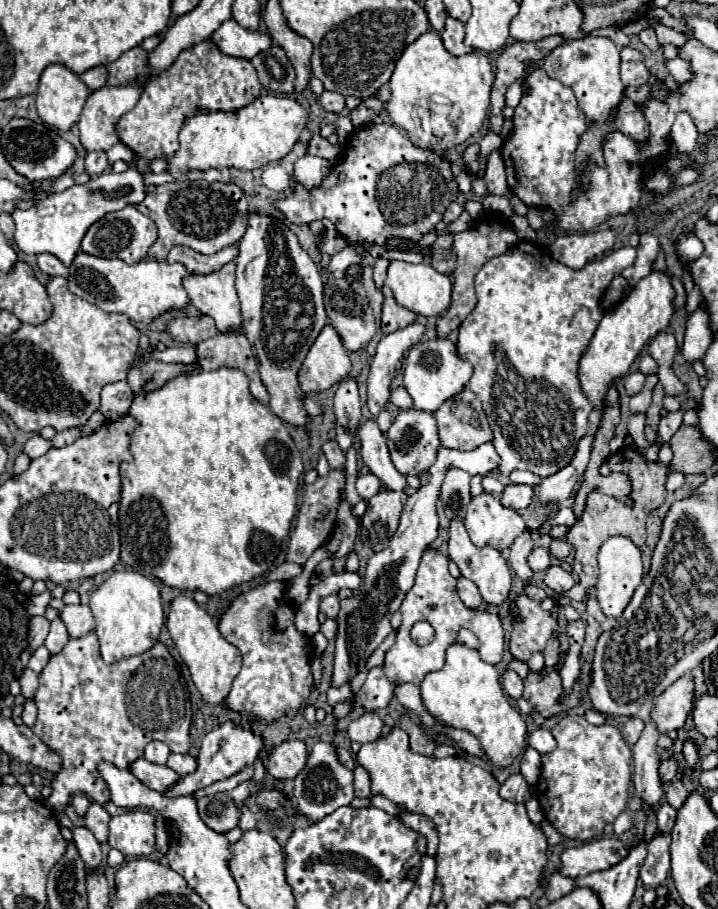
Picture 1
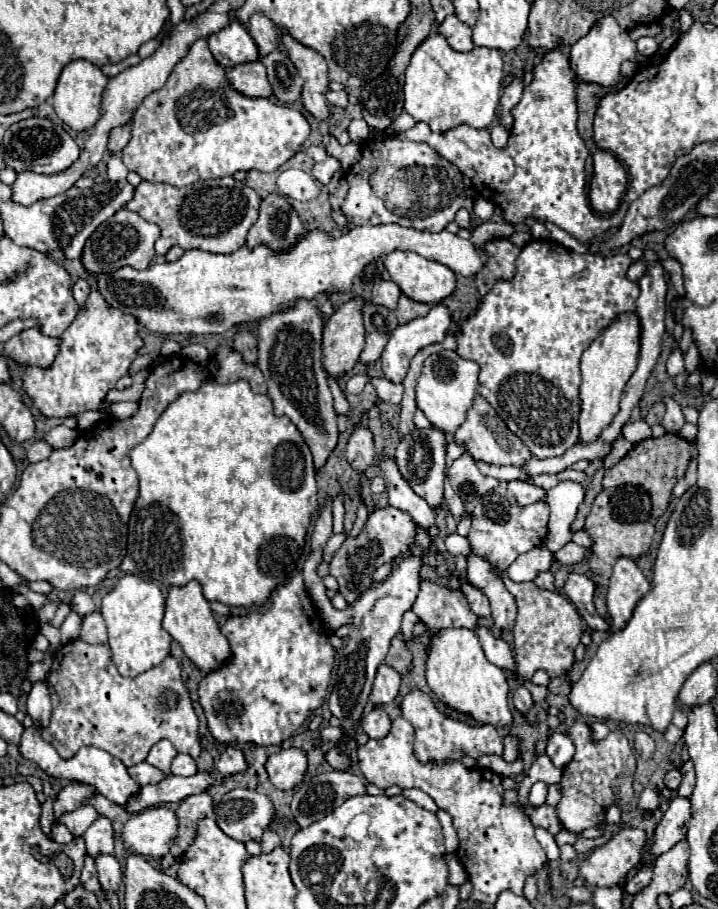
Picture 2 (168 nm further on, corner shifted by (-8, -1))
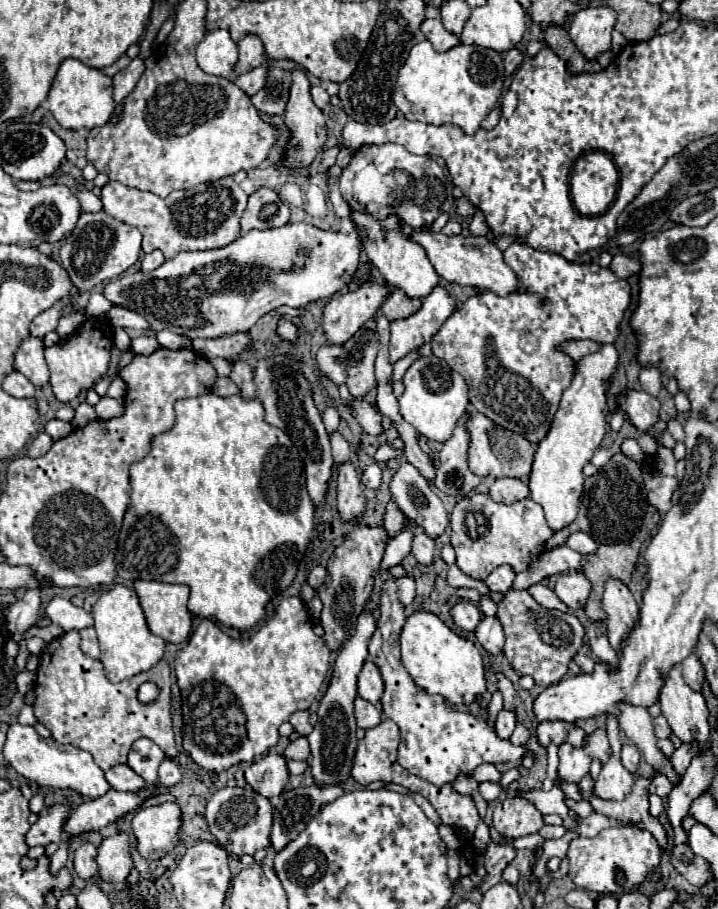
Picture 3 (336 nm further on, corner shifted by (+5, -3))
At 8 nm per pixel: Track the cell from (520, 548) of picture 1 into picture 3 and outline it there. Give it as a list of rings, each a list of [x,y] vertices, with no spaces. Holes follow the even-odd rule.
[[[541,583],[531,585],[527,591],[529,591],[529,595],[531,595],[539,605],[543,605],[543,607],[547,607],[547,609],[559,609],[559,611],[563,611],[563,613],[569,611],[569,607],[555,595],[555,591],[549,589],[549,587],[545,587],[545,585],[541,585]]]

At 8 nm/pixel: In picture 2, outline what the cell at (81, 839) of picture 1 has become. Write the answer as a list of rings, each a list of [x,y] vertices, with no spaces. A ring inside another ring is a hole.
[[[96,855],[96,869],[102,883],[102,891],[116,891],[122,877],[120,877],[120,863],[114,855]]]

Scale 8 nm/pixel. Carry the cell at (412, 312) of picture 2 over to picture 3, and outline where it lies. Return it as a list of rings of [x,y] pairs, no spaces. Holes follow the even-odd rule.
[[[393,289],[391,295],[389,295],[389,299],[383,303],[381,313],[383,313],[389,321],[405,319],[405,317],[413,315],[415,311],[419,311],[419,305],[421,305],[421,299],[411,299],[411,297],[405,295],[405,291]]]

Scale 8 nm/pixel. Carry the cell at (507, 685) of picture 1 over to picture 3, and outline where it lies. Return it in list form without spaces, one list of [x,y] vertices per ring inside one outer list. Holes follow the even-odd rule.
[[[505,709],[499,711],[497,715],[497,721],[495,721],[495,733],[499,739],[509,739],[511,733],[515,729],[515,715],[513,713],[507,713]]]

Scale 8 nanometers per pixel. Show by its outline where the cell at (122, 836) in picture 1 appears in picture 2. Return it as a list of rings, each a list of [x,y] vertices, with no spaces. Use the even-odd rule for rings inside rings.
[[[154,807],[132,815],[124,823],[120,837],[130,853],[160,859],[168,853],[176,833],[178,833],[176,815],[166,807]]]

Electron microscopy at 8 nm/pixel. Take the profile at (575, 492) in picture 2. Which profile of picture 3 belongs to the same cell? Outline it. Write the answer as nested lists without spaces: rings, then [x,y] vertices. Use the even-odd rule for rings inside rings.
[[[603,345],[597,353],[583,357],[575,369],[571,385],[561,395],[561,405],[553,417],[551,429],[545,439],[537,443],[533,471],[529,475],[529,491],[531,499],[543,507],[545,519],[553,531],[571,525],[577,517],[585,481],[583,467],[595,455],[607,431],[607,389],[617,365],[617,349],[613,345]]]

